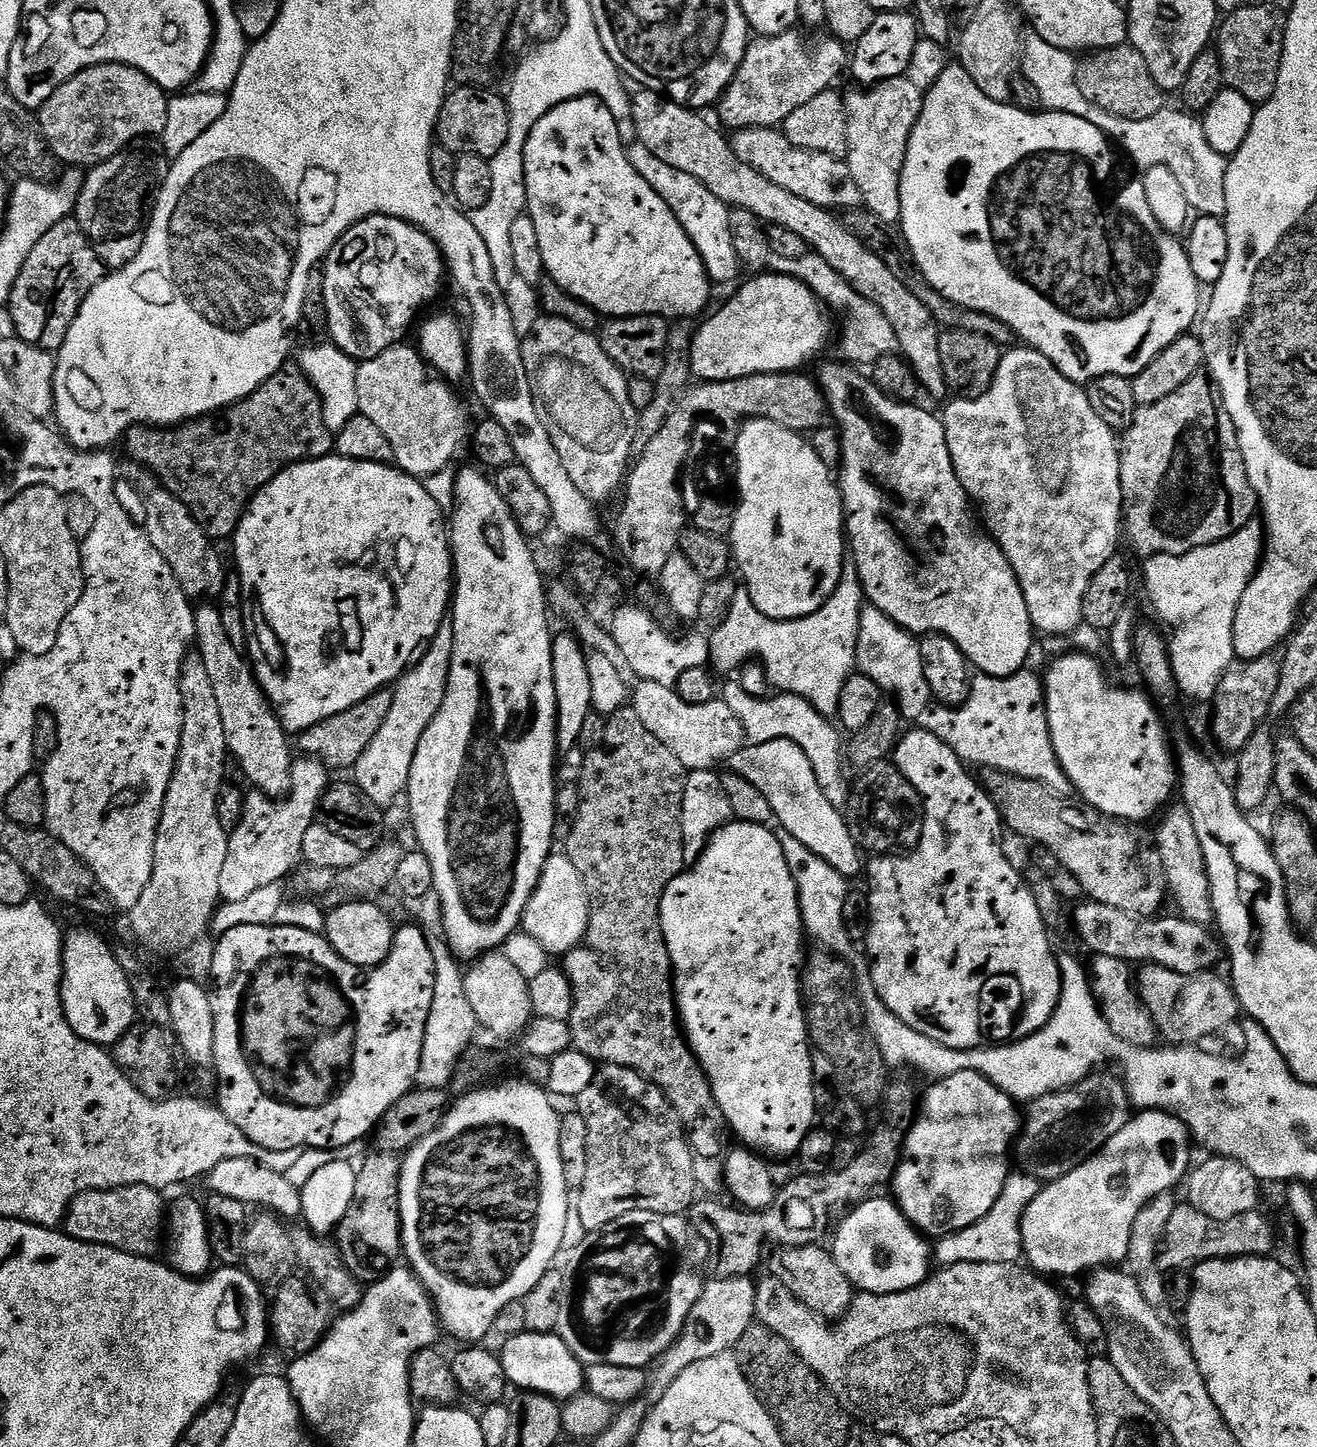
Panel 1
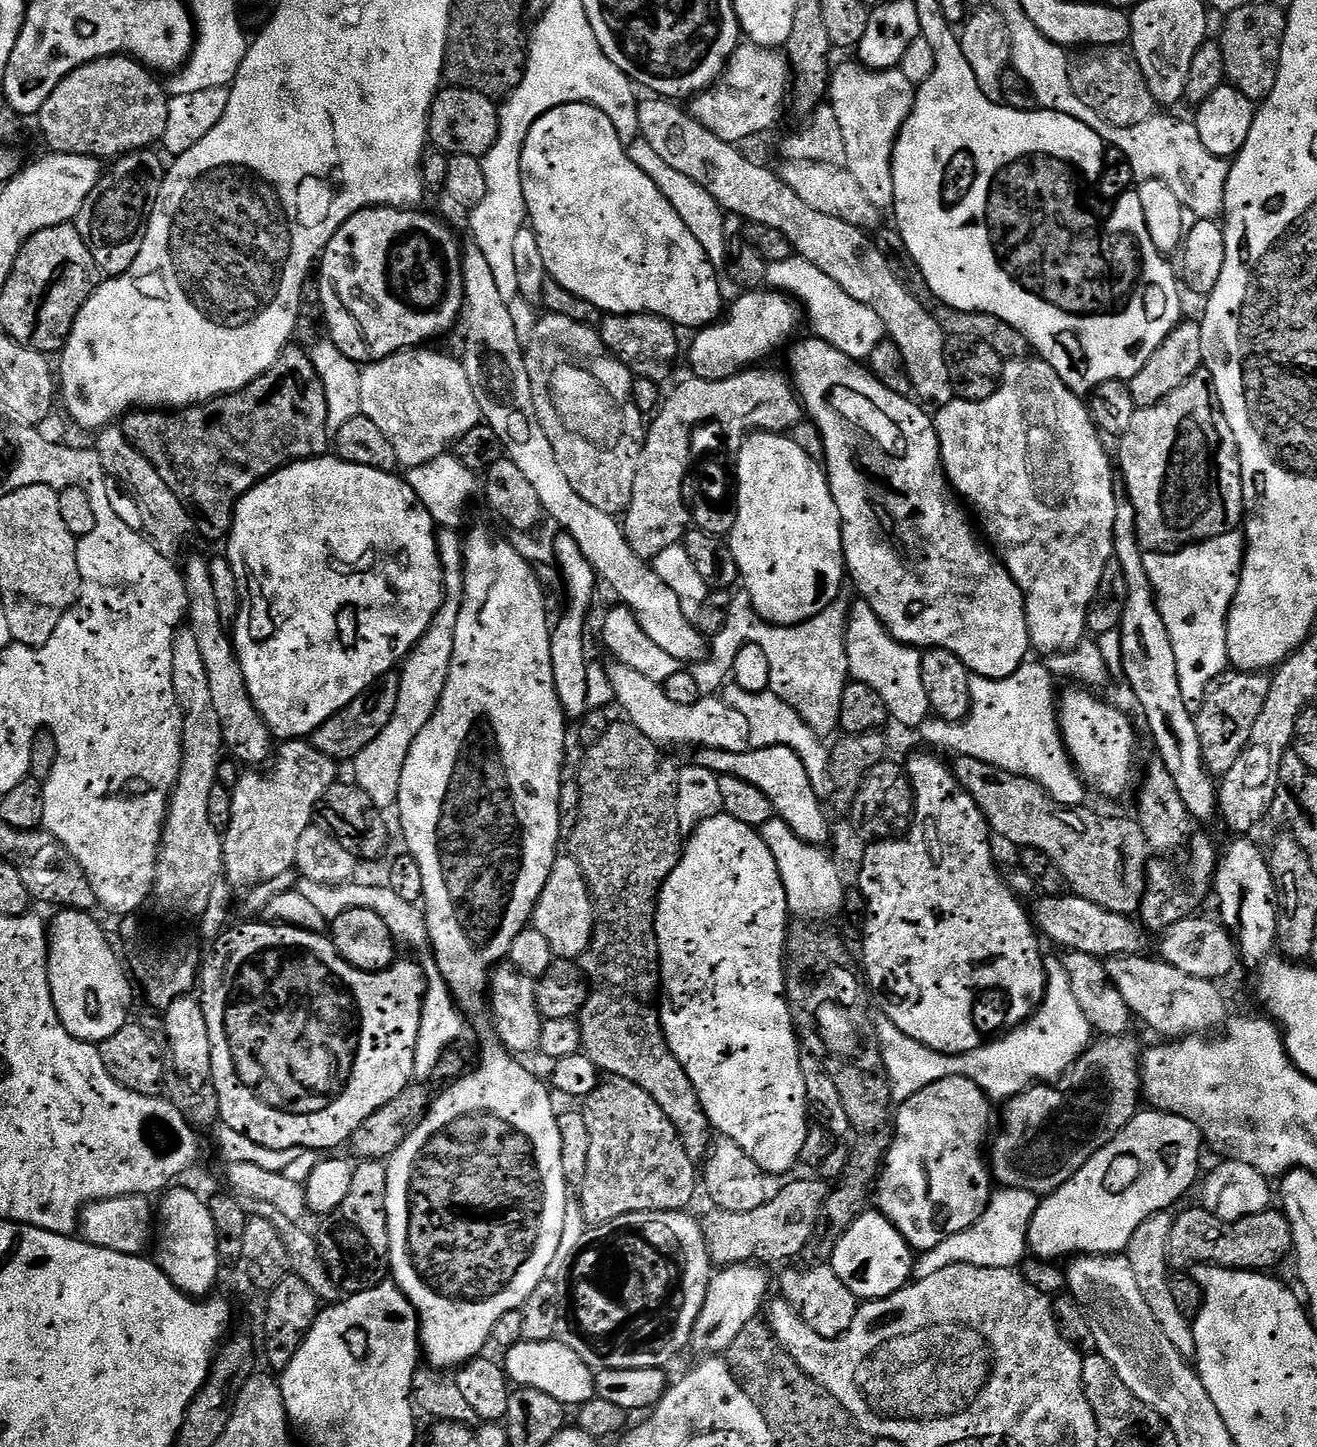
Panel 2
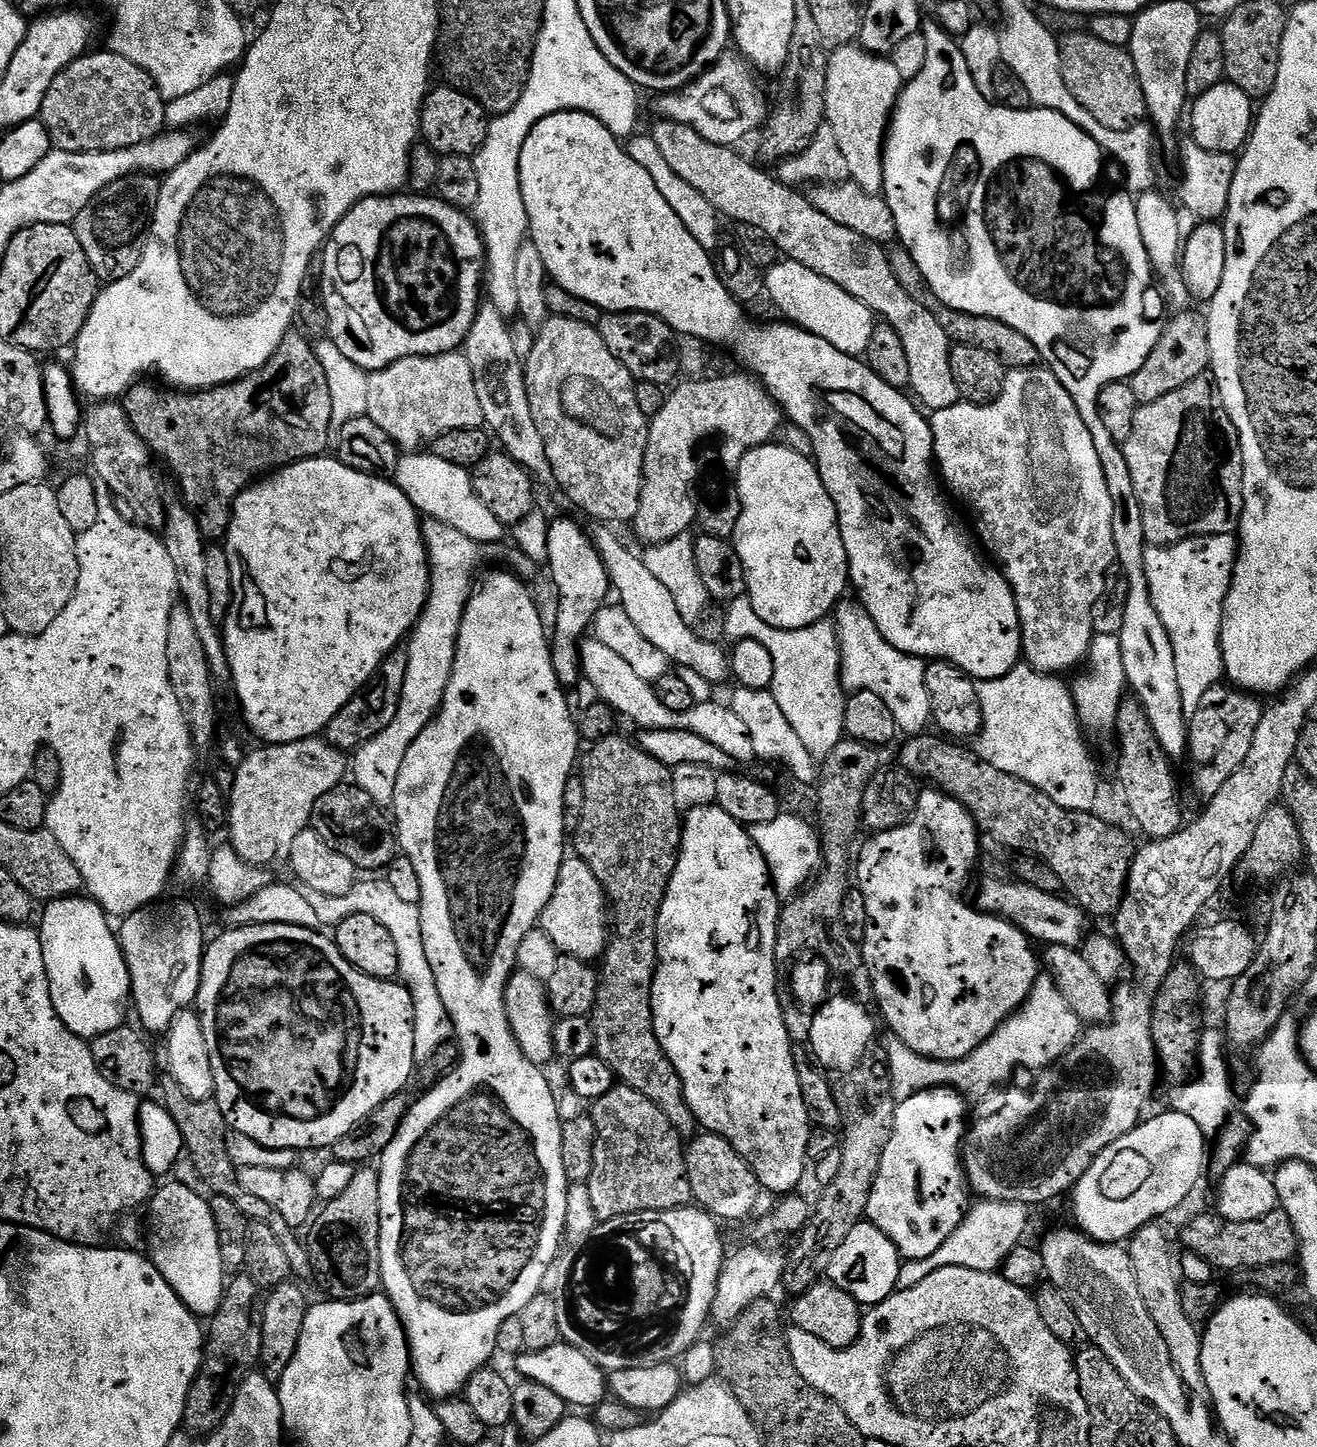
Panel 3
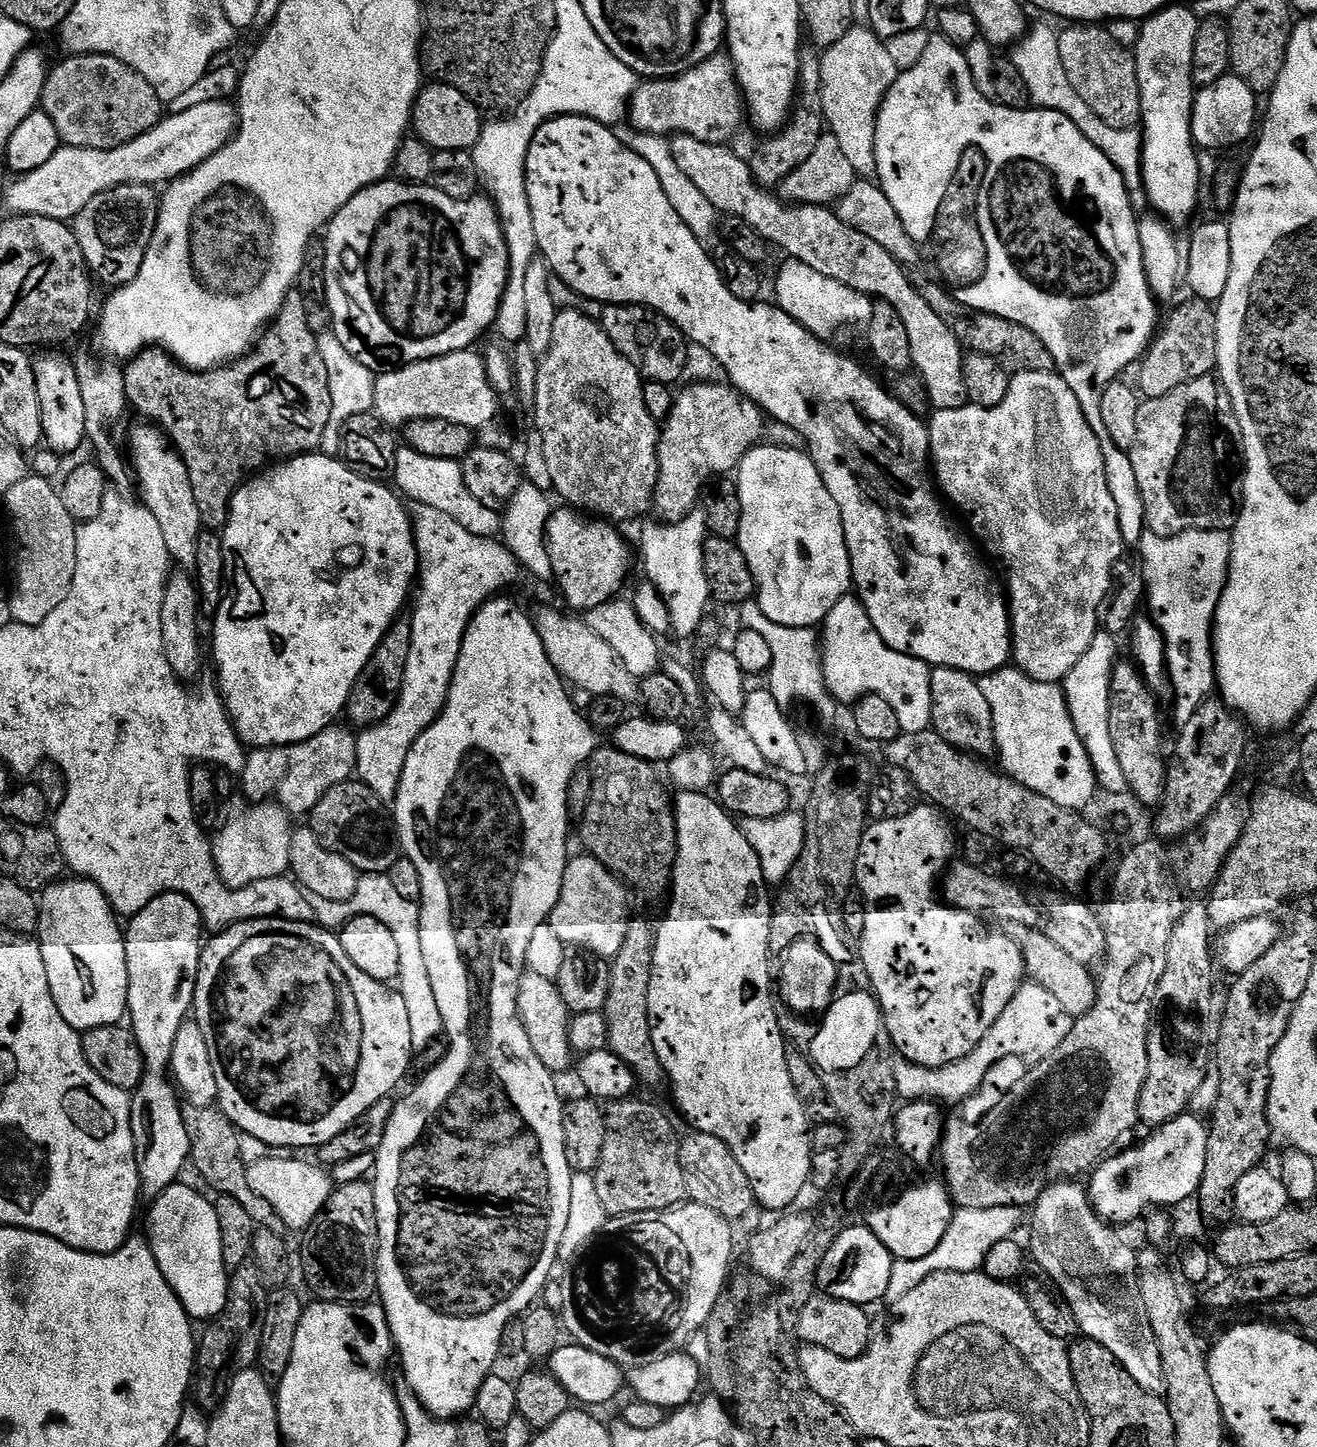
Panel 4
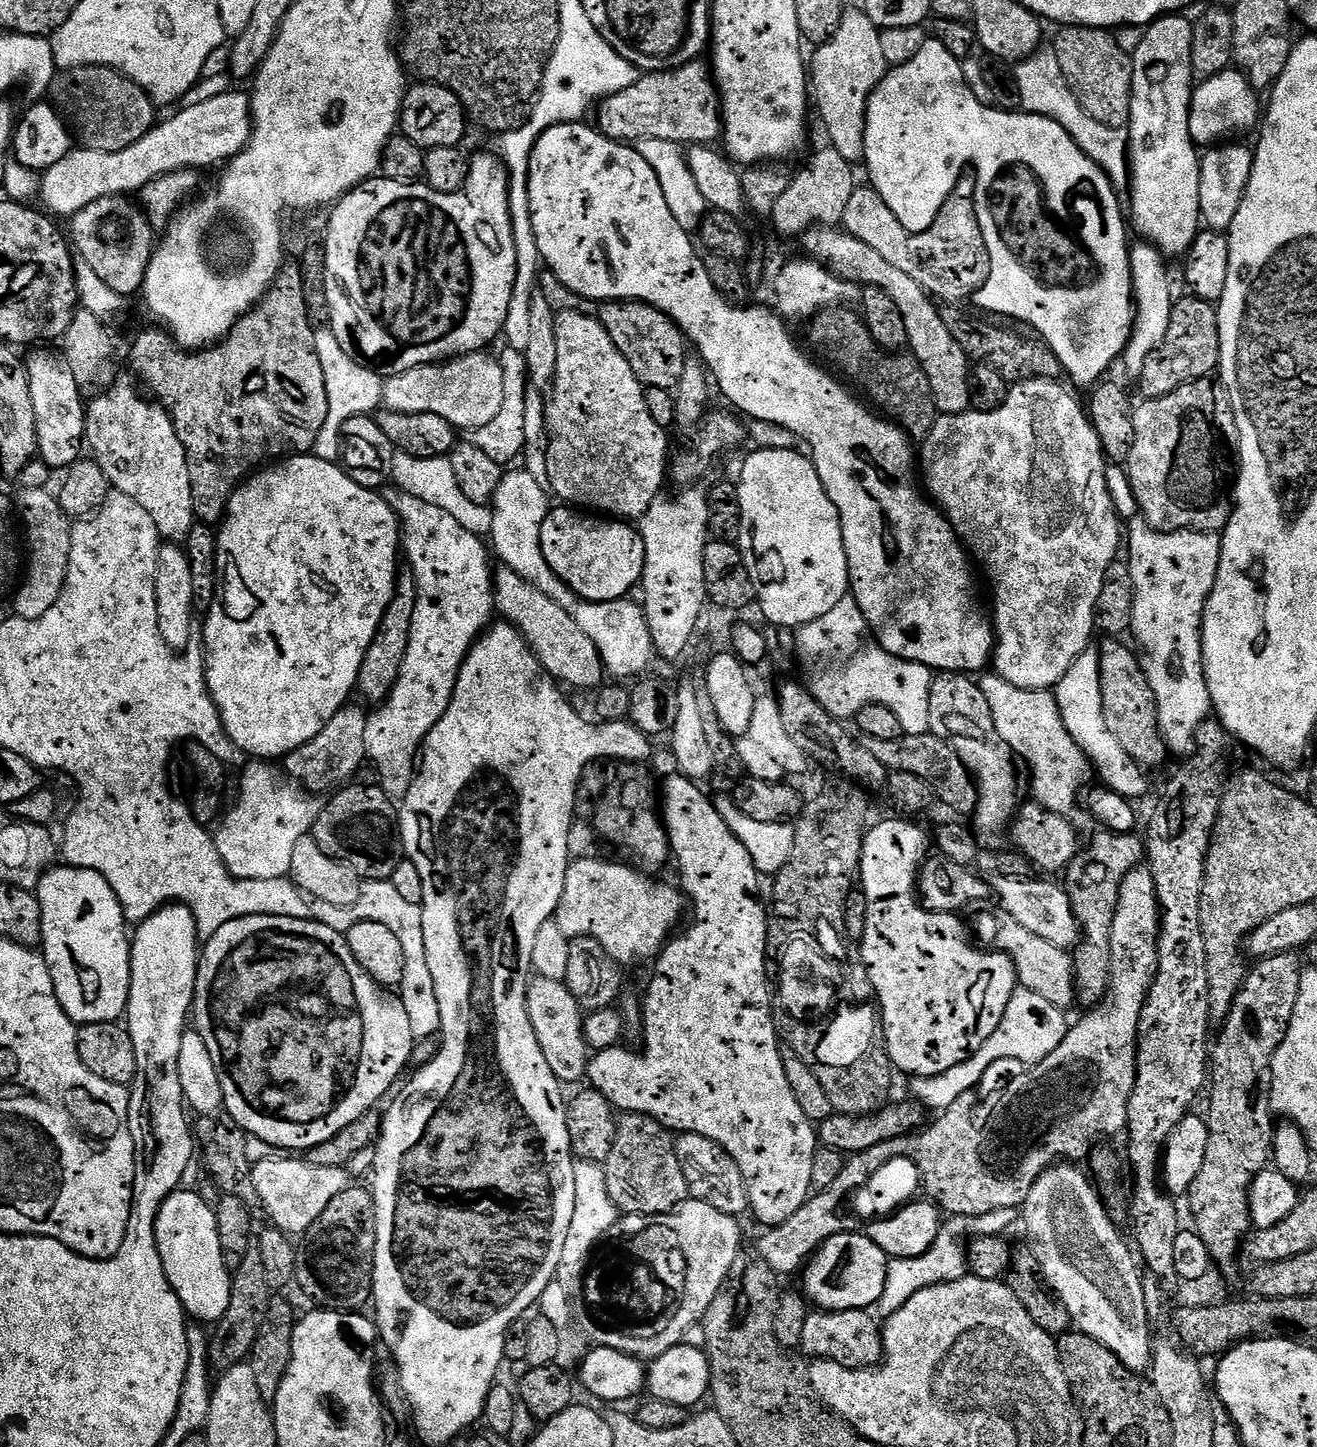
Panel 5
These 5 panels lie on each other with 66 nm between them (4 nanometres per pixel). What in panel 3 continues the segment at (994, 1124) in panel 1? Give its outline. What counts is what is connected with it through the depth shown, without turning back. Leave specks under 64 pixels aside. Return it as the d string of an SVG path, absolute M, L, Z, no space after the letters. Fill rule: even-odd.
M931 1088L914 1094L896 1105L894 1130L886 1151L882 1153L881 1174L876 1177L870 1190L868 1205L864 1211L867 1223L874 1225L900 1252L904 1260L921 1260L930 1258L954 1230L964 1220L964 1214L970 1207L970 1189L968 1175L964 1172L962 1149L966 1135L966 1125L970 1120L970 1108L967 1108L965 1097L955 1088ZM887 1172L900 1172L897 1176L887 1176ZM908 1172L916 1172L916 1184Z

